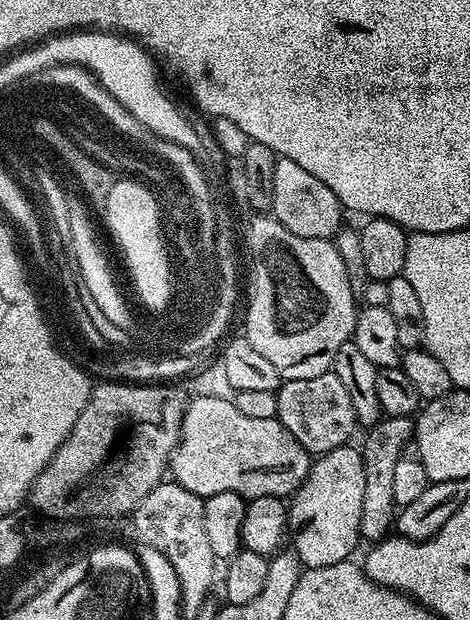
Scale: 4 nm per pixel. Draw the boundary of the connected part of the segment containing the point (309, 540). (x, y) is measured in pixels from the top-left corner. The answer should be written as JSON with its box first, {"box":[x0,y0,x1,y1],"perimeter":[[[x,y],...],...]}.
{"box":[288,446,365,568],"perimeter":[[[342,446],[320,453],[312,461],[308,476],[292,493],[288,505],[291,548],[305,568],[331,566],[354,555],[361,536],[364,489],[365,467],[360,447]]]}

